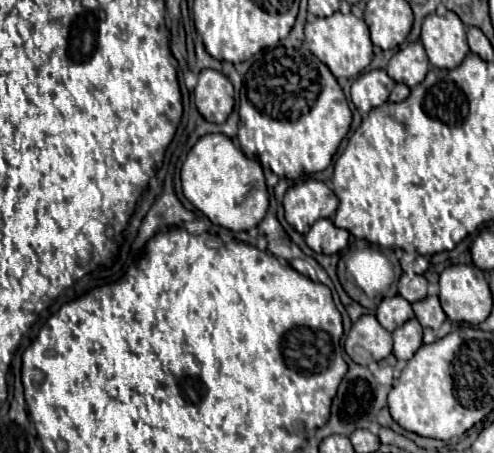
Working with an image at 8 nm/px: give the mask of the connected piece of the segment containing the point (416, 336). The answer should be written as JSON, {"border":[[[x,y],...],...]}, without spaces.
{"border":[[[409,319],[405,325],[393,331],[393,355],[401,363],[405,363],[423,345],[421,337],[423,337],[423,327],[419,325],[417,319]]]}

